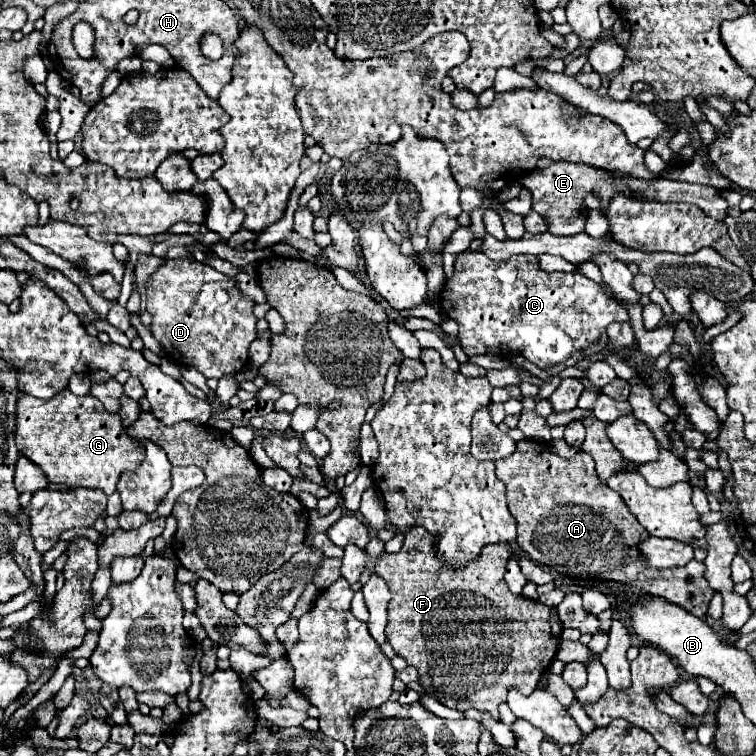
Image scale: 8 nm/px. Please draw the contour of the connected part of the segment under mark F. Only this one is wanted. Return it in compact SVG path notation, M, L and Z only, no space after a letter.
M421 527L409 529L405 531L401 551L393 555L385 553L375 563L375 575L389 585L393 595L389 601L389 623L385 629L387 641L399 657L419 671L419 683L427 695L457 711L477 709L497 715L497 707L507 701L507 689L515 687L523 695L531 695L541 675L555 659L561 643L561 621L557 609L509 591L503 575L507 561L515 555L511 545L487 545L475 561L454 568L436 556L434 547L438 539Z

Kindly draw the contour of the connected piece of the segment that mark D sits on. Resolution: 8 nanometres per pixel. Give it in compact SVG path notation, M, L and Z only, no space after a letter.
M193 257L165 259L165 263L145 283L147 311L153 315L153 335L163 345L169 357L181 365L195 367L205 377L223 377L241 371L249 363L249 345L257 339L257 317L253 315L255 301L243 295L233 277L215 271L209 265L195 261Z

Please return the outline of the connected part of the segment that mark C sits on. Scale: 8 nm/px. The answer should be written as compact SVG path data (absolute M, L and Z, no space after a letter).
M465 251L457 255L455 275L445 283L441 291L441 307L447 317L459 325L459 339L467 355L483 353L519 353L533 361L541 369L549 369L563 363L573 353L589 347L599 339L601 329L615 321L629 321L629 313L623 305L609 299L601 285L587 279L581 273L547 273L539 267L537 257L517 255L511 261L489 261L479 251Z

